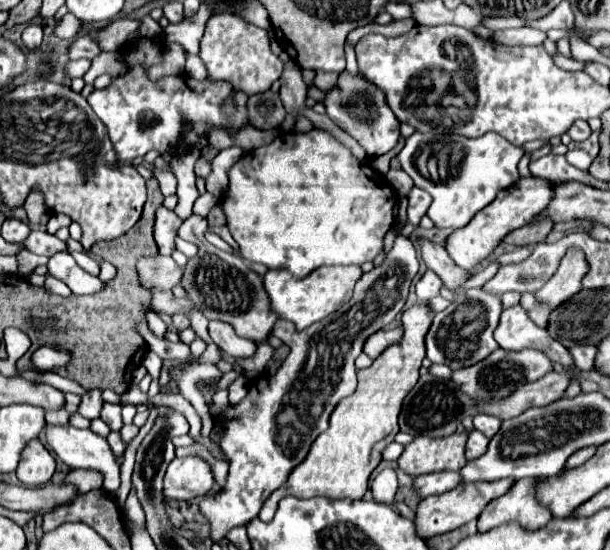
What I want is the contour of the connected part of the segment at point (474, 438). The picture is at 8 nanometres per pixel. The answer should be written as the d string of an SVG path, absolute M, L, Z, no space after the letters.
M470 430L468 432L468 440L466 440L466 460L474 460L478 456L482 456L488 448L488 438L482 436L482 432Z

